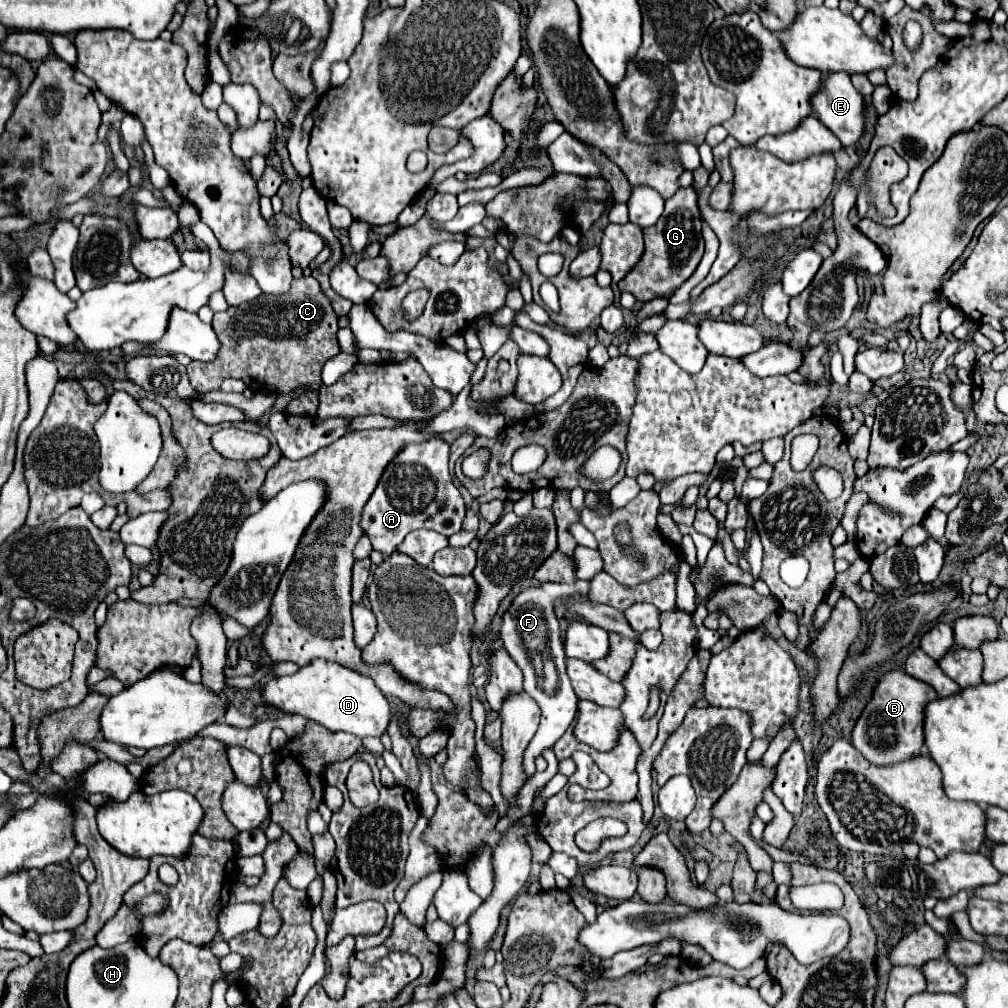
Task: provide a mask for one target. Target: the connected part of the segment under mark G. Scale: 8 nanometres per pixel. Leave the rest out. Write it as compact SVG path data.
M681 188L669 200L665 200L665 212L655 226L645 228L645 252L641 260L631 268L631 272L619 282L621 292L633 294L639 302L649 302L653 298L669 298L697 268L703 256L703 236L701 236L701 214L697 208L695 190Z

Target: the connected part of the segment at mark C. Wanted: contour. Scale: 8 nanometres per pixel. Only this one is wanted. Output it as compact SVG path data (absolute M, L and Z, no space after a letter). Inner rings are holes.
M313 276L295 278L291 290L285 294L261 294L253 302L217 312L211 326L221 342L215 360L189 362L187 366L189 382L197 392L217 390L229 376L243 380L251 390L263 386L275 394L289 392L299 384L311 384L311 392L293 400L287 410L301 416L315 416L321 368L331 356L339 354L341 348L337 344L337 314ZM285 332L307 332L307 336L285 336Z

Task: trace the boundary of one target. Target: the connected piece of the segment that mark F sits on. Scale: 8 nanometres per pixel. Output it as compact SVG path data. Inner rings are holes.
M579 580L575 586L557 584L557 582L545 582L545 584L529 586L521 594L515 596L509 610L501 618L499 636L503 640L503 646L509 652L509 656L523 670L525 692L531 698L535 698L539 708L541 708L539 730L535 732L535 736L529 742L525 756L523 756L523 766L525 766L523 770L525 770L527 778L531 778L535 774L535 766L529 766L529 764L535 764L535 758L541 756L541 752L545 748L553 746L567 732L567 728L571 726L575 712L577 712L577 696L575 696L571 682L569 682L569 676L565 672L565 652L563 652L561 628L559 628L559 620L555 616L555 600L563 600L571 592L587 594L587 582ZM547 662L553 662L553 670L555 670L553 684L549 684L549 680L547 680L547 672L545 672Z

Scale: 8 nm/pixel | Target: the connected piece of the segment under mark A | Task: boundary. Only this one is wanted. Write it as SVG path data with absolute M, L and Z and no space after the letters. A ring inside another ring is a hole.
M439 436L423 442L407 442L395 454L363 510L361 528L365 534L369 534L375 550L389 556L409 532L419 528L435 530L443 536L451 536L461 530L465 504L459 490L453 486L447 462L449 444Z

